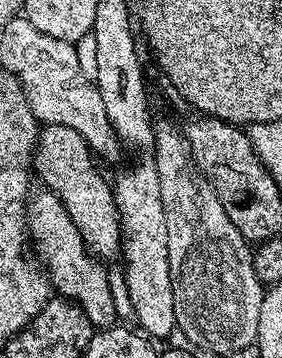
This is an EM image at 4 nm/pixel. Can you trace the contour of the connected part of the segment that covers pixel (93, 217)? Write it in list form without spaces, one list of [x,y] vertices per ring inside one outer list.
[[[45,124],[38,133],[38,146],[32,156],[32,171],[42,178],[41,186],[51,191],[68,209],[68,217],[76,225],[86,249],[99,260],[119,258],[122,250],[122,226],[118,220],[118,206],[114,200],[111,180],[98,172],[96,156],[90,147],[68,125]]]

